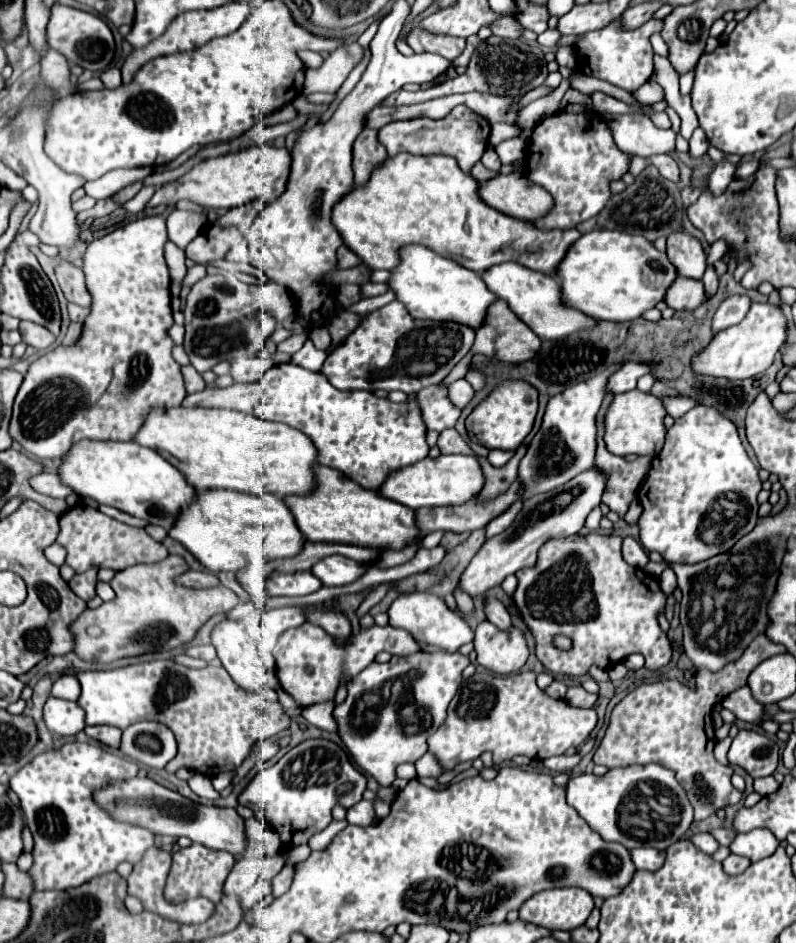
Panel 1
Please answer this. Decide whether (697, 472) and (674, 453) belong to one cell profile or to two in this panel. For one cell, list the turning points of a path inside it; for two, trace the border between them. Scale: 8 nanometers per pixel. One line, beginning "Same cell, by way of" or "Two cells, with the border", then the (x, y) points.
Same cell, by way of (675, 466)

